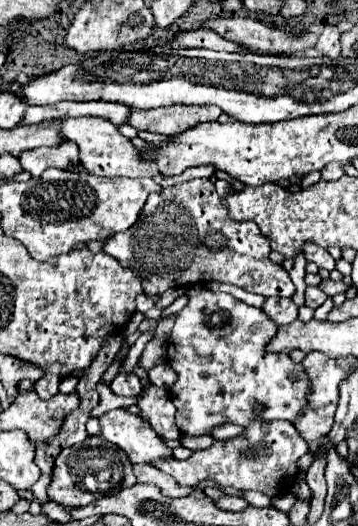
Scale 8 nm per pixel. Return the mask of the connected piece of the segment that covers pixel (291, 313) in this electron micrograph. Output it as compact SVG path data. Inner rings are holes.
M266 299L264 305L260 307L276 325L288 325L290 321L298 319L298 307L294 305L292 299Z

